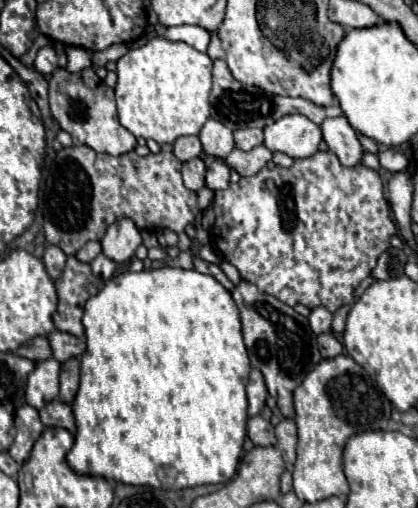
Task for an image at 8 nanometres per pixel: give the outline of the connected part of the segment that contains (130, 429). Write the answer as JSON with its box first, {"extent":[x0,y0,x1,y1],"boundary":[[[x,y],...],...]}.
{"extent":[68,266,250,490],"boundary":[[[164,266],[158,270],[142,270],[142,272],[120,272],[110,278],[104,288],[86,302],[84,308],[84,328],[86,328],[86,352],[82,354],[80,364],[80,388],[72,404],[72,412],[76,418],[76,442],[68,452],[68,466],[76,474],[98,476],[106,480],[116,480],[132,486],[150,486],[160,490],[184,490],[202,484],[224,484],[228,482],[238,468],[244,438],[246,438],[246,382],[250,372],[250,360],[246,354],[246,346],[242,340],[242,326],[238,306],[232,300],[230,292],[212,276],[200,274],[196,270],[182,270]]]}

